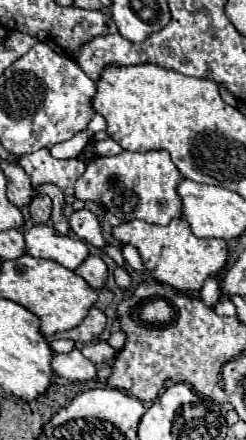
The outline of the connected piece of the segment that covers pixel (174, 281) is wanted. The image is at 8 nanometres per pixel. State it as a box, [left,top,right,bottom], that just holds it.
[112,219,228,291]

